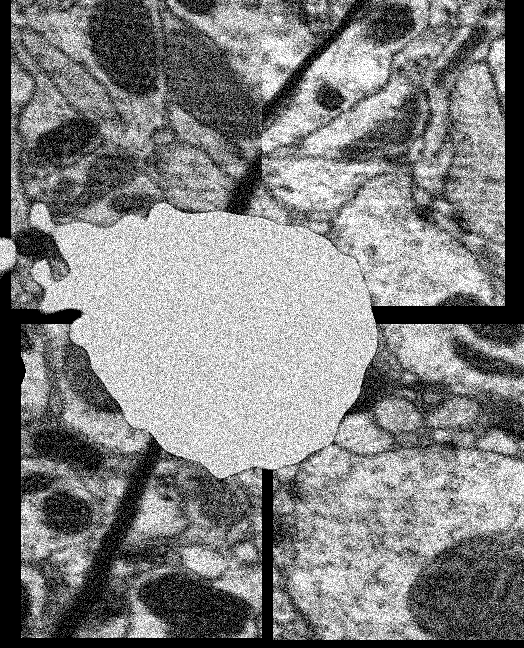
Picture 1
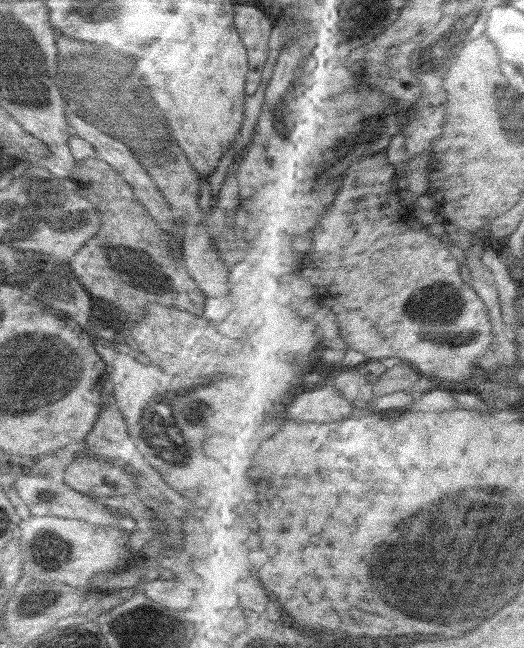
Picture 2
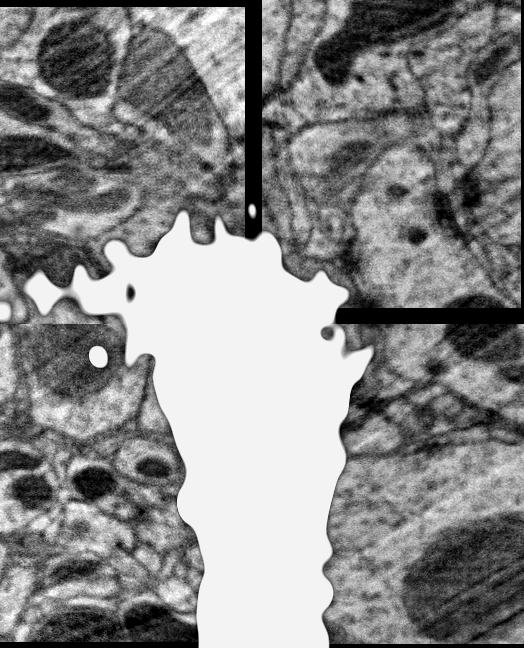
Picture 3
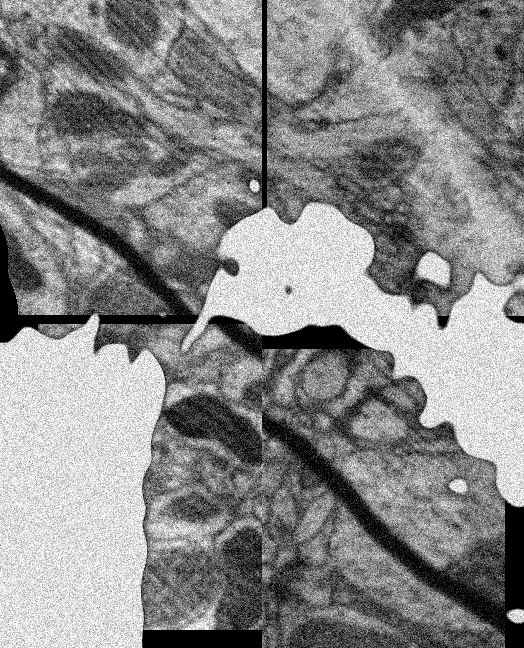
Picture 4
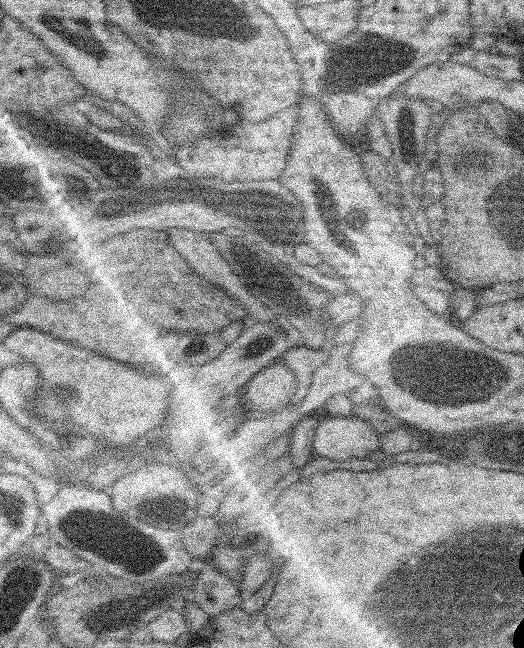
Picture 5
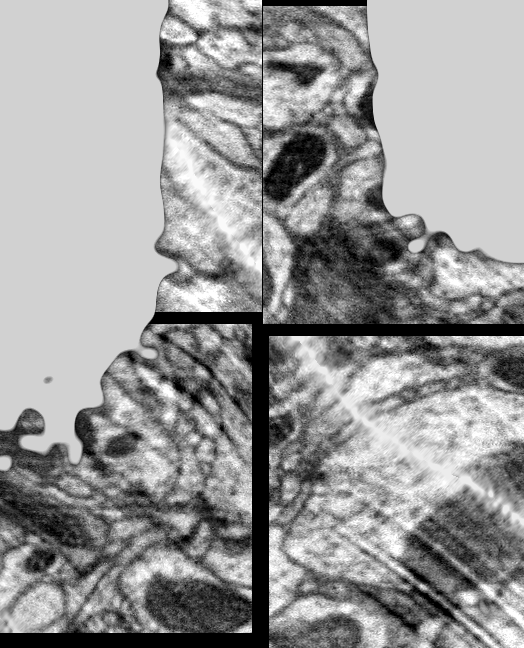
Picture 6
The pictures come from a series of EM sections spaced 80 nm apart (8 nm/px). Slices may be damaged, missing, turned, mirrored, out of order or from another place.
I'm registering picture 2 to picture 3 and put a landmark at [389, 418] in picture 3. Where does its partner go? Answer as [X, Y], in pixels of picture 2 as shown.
[343, 383]

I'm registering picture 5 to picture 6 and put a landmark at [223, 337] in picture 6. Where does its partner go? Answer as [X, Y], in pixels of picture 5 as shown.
[448, 107]

